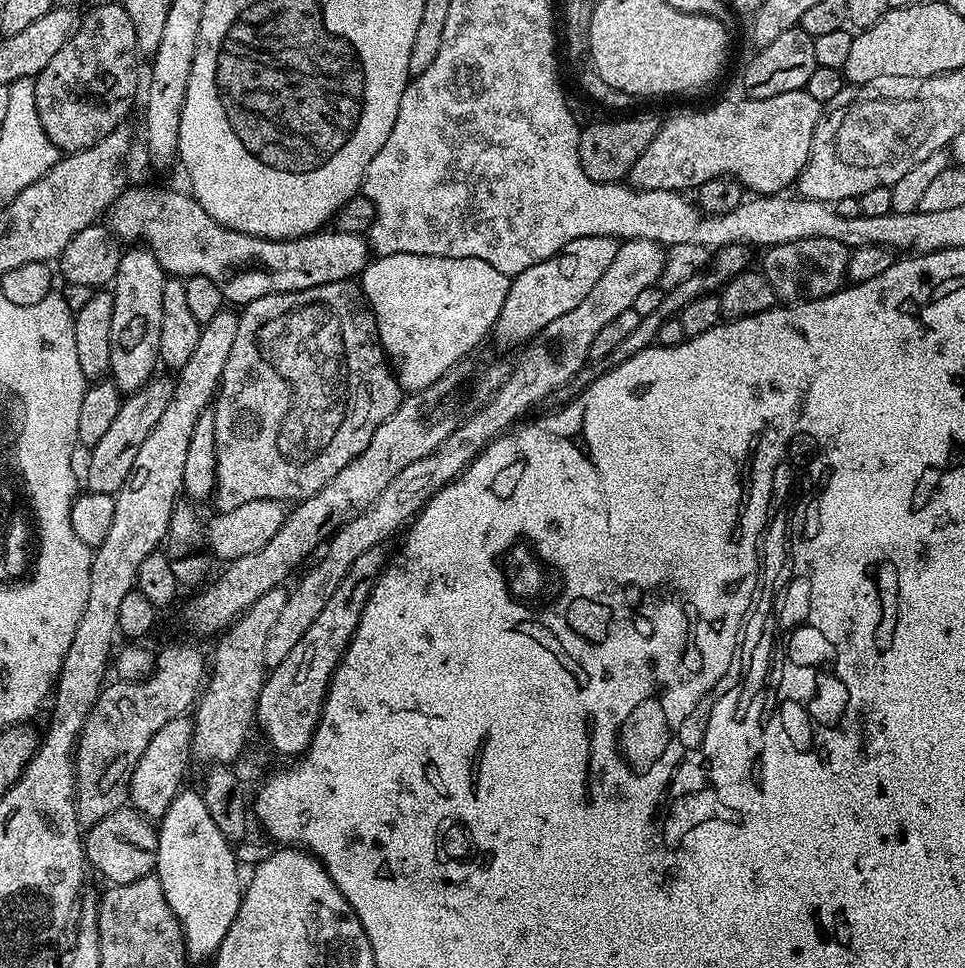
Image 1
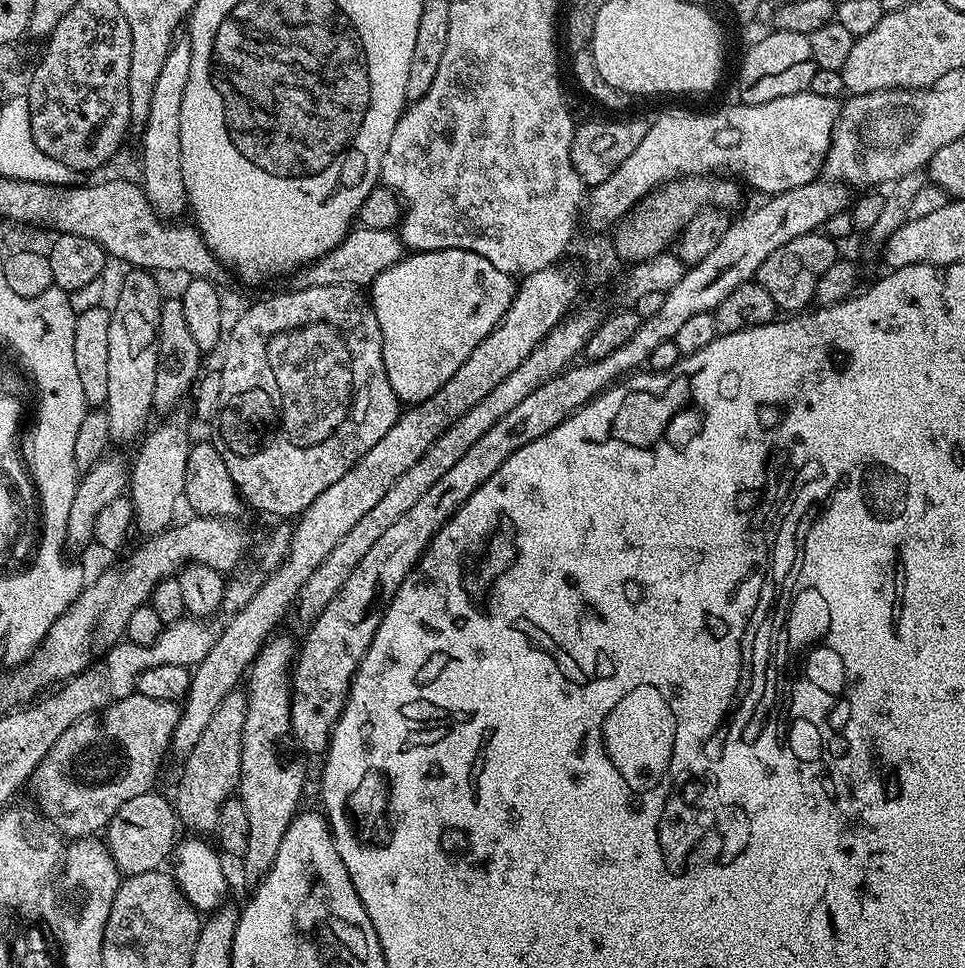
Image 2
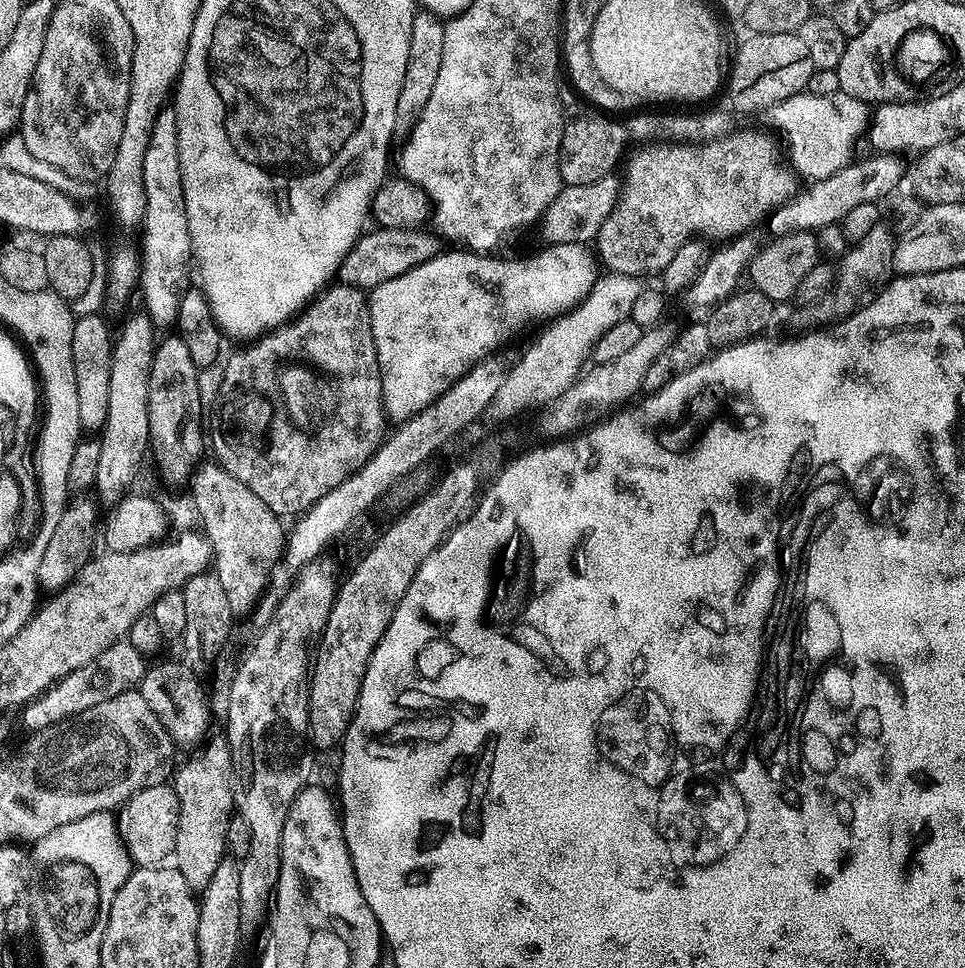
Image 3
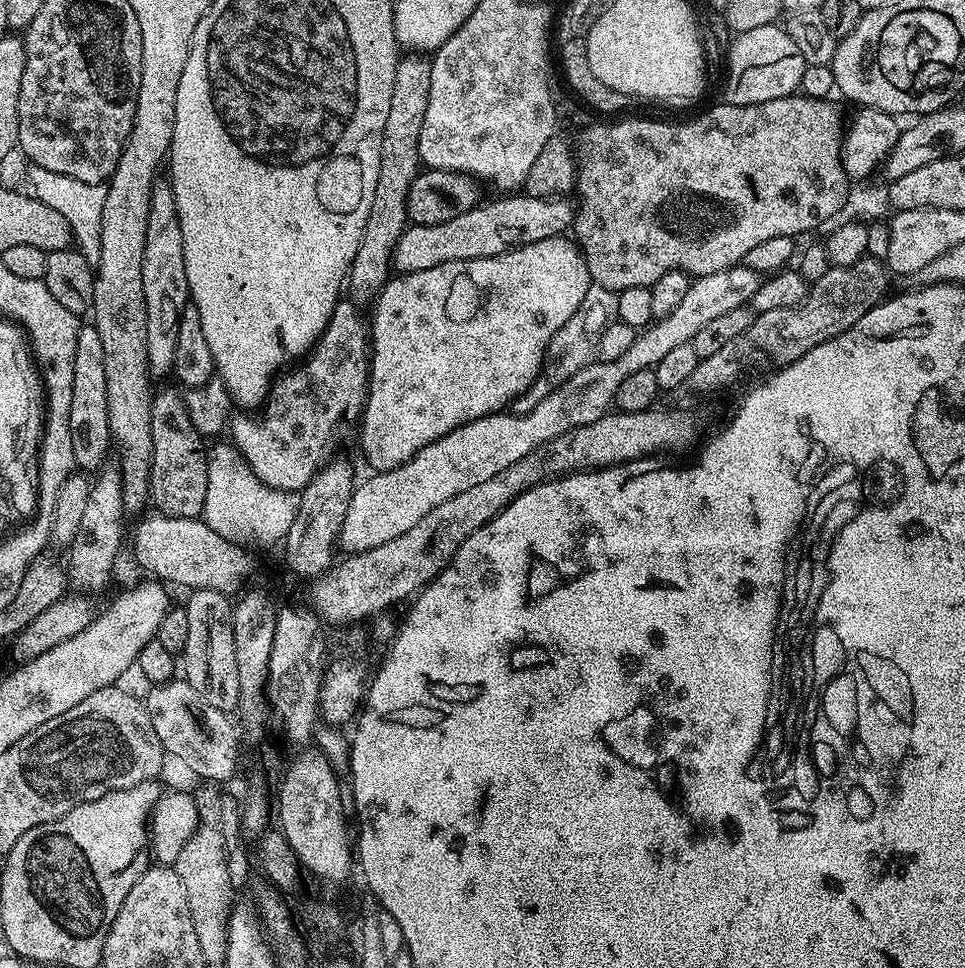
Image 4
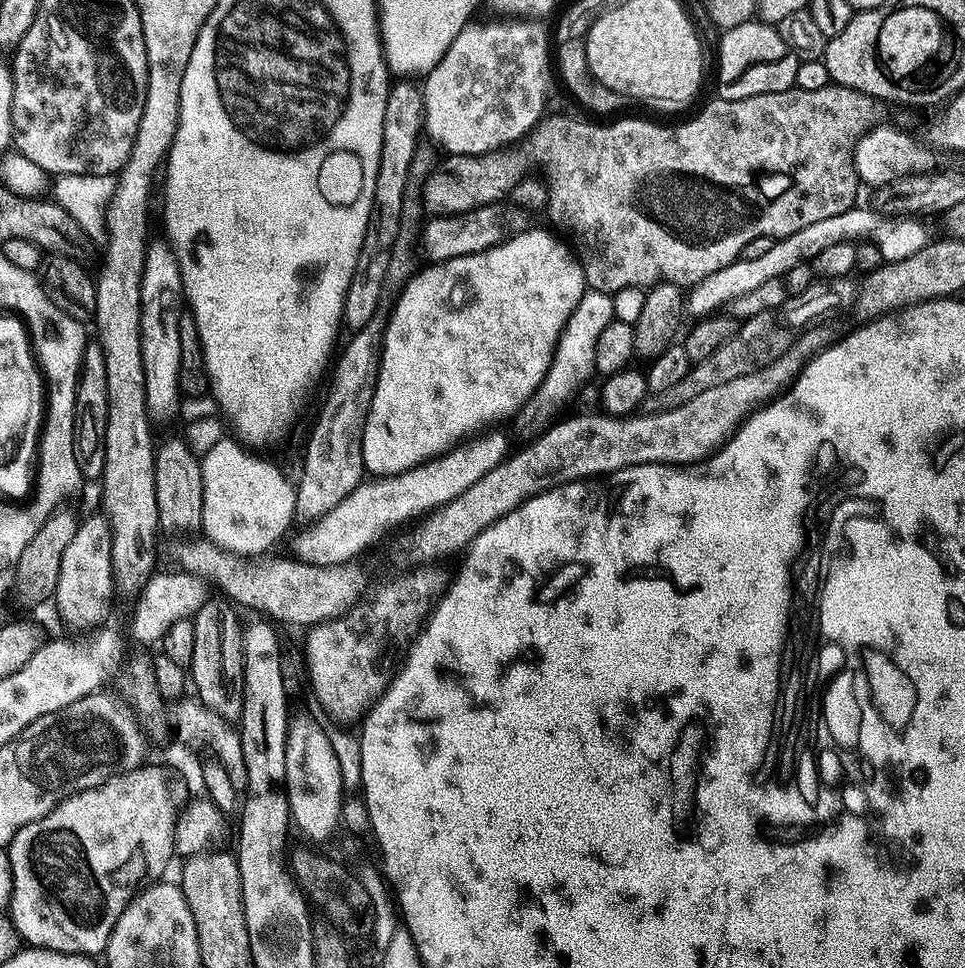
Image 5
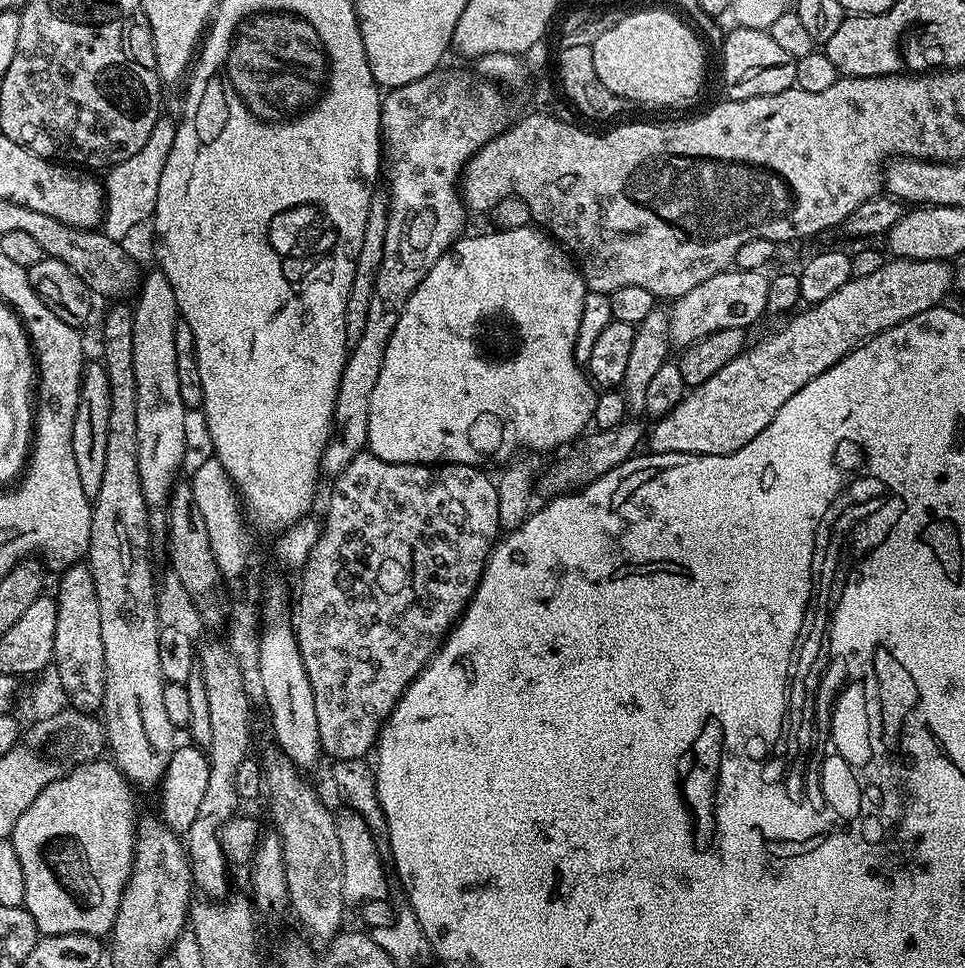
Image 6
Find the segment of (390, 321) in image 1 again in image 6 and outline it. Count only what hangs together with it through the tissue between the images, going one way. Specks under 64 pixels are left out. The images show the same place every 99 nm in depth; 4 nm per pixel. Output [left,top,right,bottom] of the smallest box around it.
[367,226,597,466]

